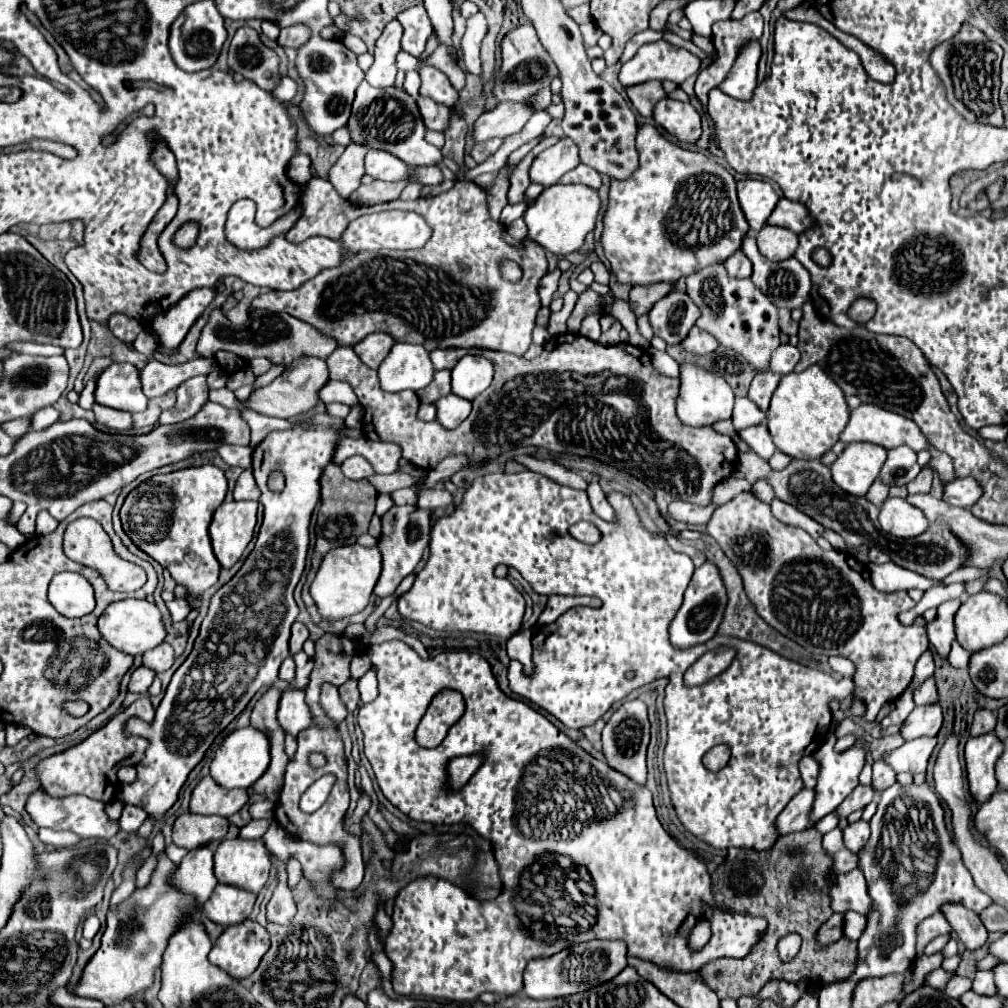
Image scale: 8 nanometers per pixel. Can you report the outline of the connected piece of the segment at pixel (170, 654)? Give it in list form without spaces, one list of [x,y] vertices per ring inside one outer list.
[[[162,642],[156,648],[142,654],[142,664],[148,666],[150,670],[154,670],[154,672],[168,670],[172,666],[172,662],[174,662],[174,650],[166,642]]]

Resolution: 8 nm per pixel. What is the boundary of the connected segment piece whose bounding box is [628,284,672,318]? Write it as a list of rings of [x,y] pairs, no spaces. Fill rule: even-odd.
[[[652,284],[652,288],[632,288],[628,302],[630,302],[630,308],[636,314],[636,318],[648,314],[650,308],[654,306],[654,302],[664,298],[670,290],[672,290],[672,286],[668,286],[668,284]]]

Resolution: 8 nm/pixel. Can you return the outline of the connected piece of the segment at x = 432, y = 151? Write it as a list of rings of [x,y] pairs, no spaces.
[[[362,82],[356,90],[356,100],[352,104],[352,114],[346,126],[354,144],[362,144],[374,150],[386,150],[412,166],[444,163],[454,173],[456,180],[465,180],[464,170],[460,169],[459,165],[449,158],[444,158],[440,149],[426,142],[426,126],[418,102],[402,88],[374,88],[368,82]]]

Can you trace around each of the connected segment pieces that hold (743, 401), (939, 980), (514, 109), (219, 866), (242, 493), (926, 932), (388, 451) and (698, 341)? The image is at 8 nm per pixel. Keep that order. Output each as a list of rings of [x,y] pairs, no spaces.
[[[736,398],[734,414],[732,414],[732,424],[734,424],[736,432],[750,428],[750,426],[758,426],[764,422],[764,418],[766,418],[766,414],[760,412],[756,408],[756,404],[752,404],[748,398]]]
[[[934,970],[934,972],[930,972],[930,974],[926,976],[926,982],[928,982],[928,984],[932,984],[934,988],[940,988],[940,990],[944,990],[944,986],[946,986],[946,982],[948,982],[948,978],[950,978],[950,976],[952,976],[950,972]]]
[[[524,100],[522,104],[498,104],[494,110],[484,112],[472,128],[472,140],[474,144],[482,144],[490,138],[506,138],[514,132],[518,132],[528,118],[532,116],[532,112],[528,112],[528,108],[524,108],[528,100]]]
[[[222,840],[214,852],[214,874],[218,882],[258,894],[268,880],[272,862],[262,840]]]
[[[244,470],[236,482],[236,488],[234,488],[234,500],[258,500],[260,498],[260,490],[254,482],[254,476],[252,476],[252,470]]]
[[[940,912],[928,916],[926,920],[922,920],[922,922],[918,924],[918,930],[916,930],[916,954],[922,956],[926,944],[928,944],[932,938],[936,938],[936,936],[940,936],[940,934],[950,934],[950,932],[952,932],[952,928],[946,924],[946,918],[944,918]]]
[[[344,438],[344,440],[340,440],[340,448],[336,448],[334,462],[342,464],[352,454],[360,454],[360,456],[368,458],[368,462],[374,466],[376,474],[396,472],[398,460],[400,460],[400,448],[396,448],[396,444],[374,442],[368,438],[358,438],[358,440]]]
[[[692,328],[690,334],[680,342],[680,346],[686,350],[686,352],[692,352],[692,354],[710,354],[718,348],[716,340],[712,336],[708,336],[708,332],[700,330],[700,328]]]

